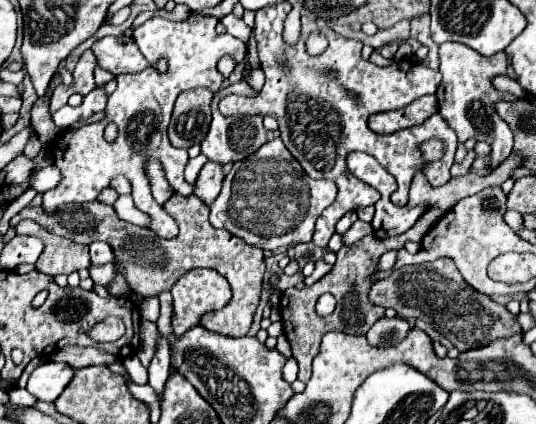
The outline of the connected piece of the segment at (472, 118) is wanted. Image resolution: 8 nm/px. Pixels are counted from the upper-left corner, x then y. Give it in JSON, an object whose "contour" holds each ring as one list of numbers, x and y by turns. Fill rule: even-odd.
{"contour":[[444,42,440,44,440,72,442,82,436,90,438,96,438,114,448,122,448,126,458,134,476,134,476,140,486,140,492,146,490,166,496,168,508,158,512,152,512,130,508,124,498,116,494,104,500,100,518,100,514,94,498,92,490,78,496,74,506,74,506,54,498,52,494,56,482,56,476,50,468,48,466,44,458,42]]}

